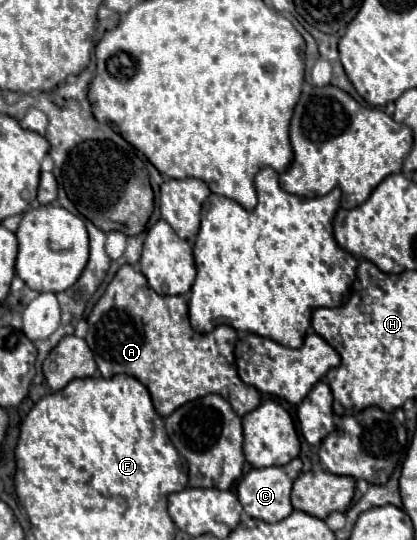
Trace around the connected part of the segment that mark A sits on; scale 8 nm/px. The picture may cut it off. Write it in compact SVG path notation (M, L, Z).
M122 265L100 301L88 315L86 343L94 353L98 371L110 379L118 373L132 375L150 391L160 417L168 417L180 405L216 393L224 397L236 415L254 411L262 395L248 387L236 369L234 347L238 335L232 327L220 325L212 333L196 333L188 321L188 301L182 295L158 295L146 277L132 265Z

